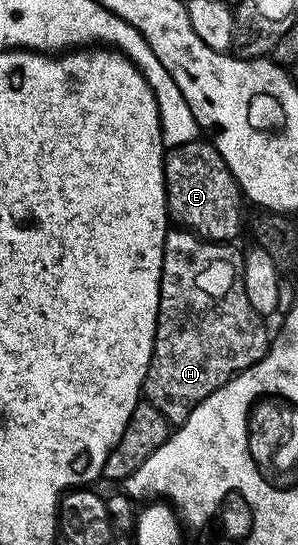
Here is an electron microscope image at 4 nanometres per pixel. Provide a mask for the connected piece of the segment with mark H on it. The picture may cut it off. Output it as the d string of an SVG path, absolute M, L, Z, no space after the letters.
M185 230L167 231L162 247L158 325L142 391L148 403L156 406L156 410L160 410L160 414L164 414L171 425L183 424L192 410L204 402L204 398L208 398L245 368L251 368L256 361L265 358L266 349L270 346L272 336L266 333L267 321L256 310L252 310L248 302L242 269L243 253L238 253L234 247L233 243L204 240Z

